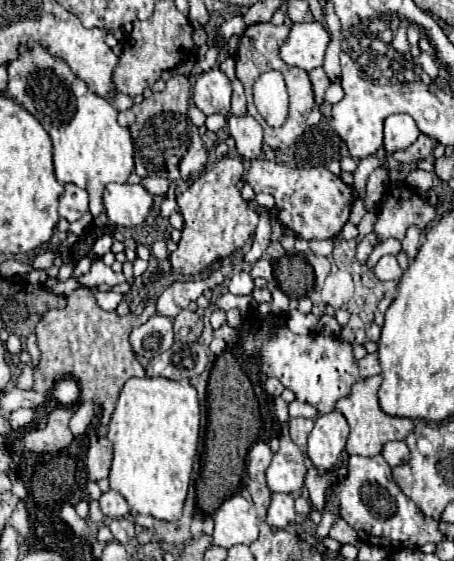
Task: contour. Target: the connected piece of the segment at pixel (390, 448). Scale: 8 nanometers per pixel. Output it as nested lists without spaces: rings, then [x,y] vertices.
[[[388,441],[384,445],[384,449],[382,449],[382,455],[384,455],[384,459],[386,459],[386,463],[390,467],[396,467],[396,465],[408,461],[410,451],[408,451],[408,447],[406,447],[404,441]]]

